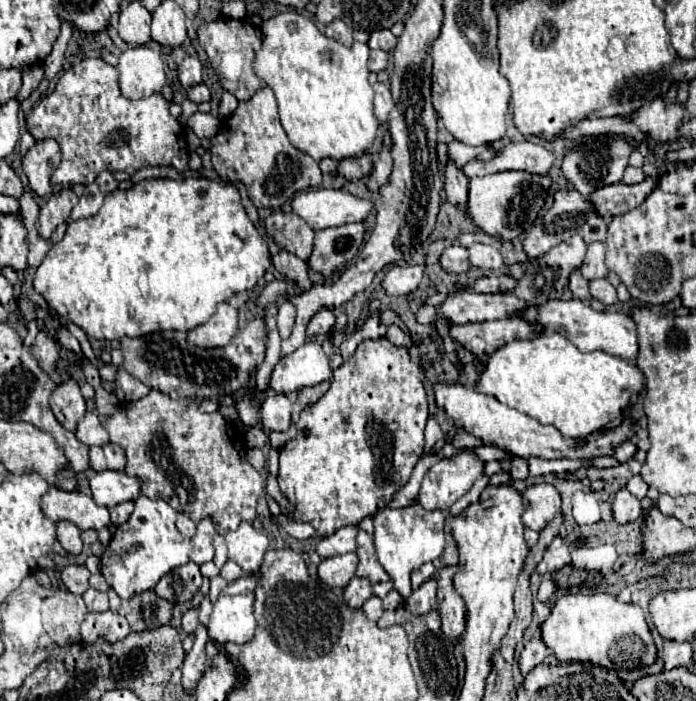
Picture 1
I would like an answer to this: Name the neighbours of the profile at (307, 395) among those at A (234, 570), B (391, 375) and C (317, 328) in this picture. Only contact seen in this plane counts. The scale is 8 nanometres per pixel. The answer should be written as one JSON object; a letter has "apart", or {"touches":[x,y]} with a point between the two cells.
{"A":"apart","B":{"touches":[313,403]},"C":"apart"}

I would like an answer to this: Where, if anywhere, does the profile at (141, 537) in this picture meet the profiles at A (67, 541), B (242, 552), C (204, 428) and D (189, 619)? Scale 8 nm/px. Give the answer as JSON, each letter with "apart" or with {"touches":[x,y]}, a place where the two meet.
{"A":"apart","B":"apart","C":{"touches":[161,499]},"D":"apart"}

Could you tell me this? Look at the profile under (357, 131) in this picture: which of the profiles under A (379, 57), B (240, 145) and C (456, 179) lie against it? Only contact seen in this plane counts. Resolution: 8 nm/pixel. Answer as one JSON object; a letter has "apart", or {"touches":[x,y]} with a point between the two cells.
{"A":{"touches":[367,62]},"B":{"touches":[285,130]},"C":"apart"}

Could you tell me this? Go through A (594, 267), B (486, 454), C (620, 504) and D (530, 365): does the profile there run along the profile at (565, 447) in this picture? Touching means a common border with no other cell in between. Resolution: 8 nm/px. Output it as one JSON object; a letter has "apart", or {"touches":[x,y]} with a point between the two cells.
{"A":"apart","B":{"touches":[497,447]},"C":"apart","D":{"touches":[532,417]}}

